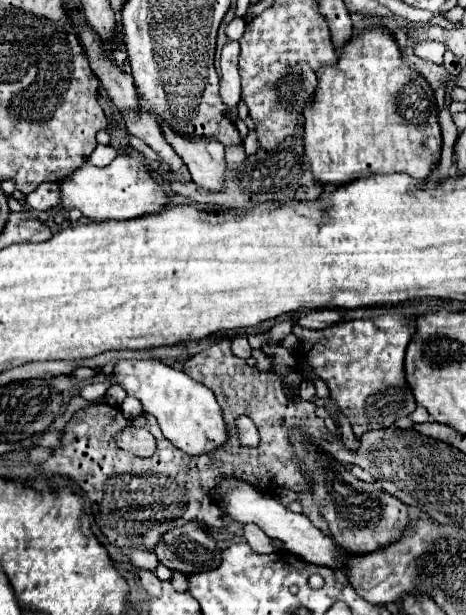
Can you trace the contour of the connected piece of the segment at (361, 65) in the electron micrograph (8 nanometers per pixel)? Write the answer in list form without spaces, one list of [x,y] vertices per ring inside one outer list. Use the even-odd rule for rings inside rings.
[[[376,27],[366,33],[352,33],[352,41],[348,41],[348,45],[344,45],[344,49],[340,49],[340,53],[338,53],[338,63],[332,67],[320,69],[320,73],[316,77],[318,77],[318,87],[312,97],[312,105],[308,105],[308,109],[304,109],[304,147],[306,147],[306,155],[310,159],[310,165],[312,165],[312,173],[318,181],[322,181],[330,187],[338,187],[352,179],[358,179],[364,175],[374,175],[374,173],[406,173],[420,181],[424,181],[430,175],[432,165],[438,163],[438,159],[440,159],[440,147],[442,147],[440,125],[438,125],[438,117],[436,117],[438,107],[434,101],[434,89],[428,85],[428,81],[424,77],[420,77],[412,67],[408,67],[404,63],[402,53],[400,53],[392,33],[388,33],[388,29]]]

